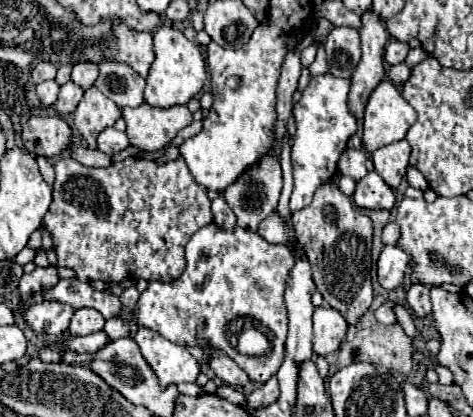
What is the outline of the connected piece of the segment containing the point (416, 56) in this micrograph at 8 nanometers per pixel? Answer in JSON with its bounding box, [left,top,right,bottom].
[405,47,429,67]

